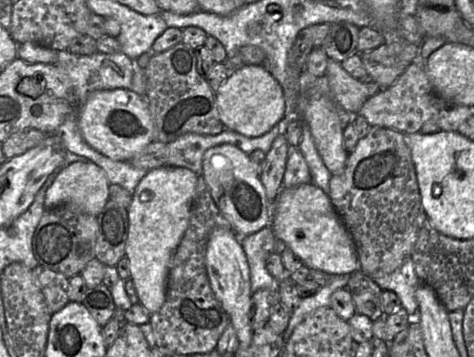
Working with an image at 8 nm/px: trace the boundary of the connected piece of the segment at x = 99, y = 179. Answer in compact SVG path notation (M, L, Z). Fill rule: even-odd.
M91 160L72 162L59 171L46 192L45 209L70 205L78 211L98 216L109 200L109 180L105 171Z

